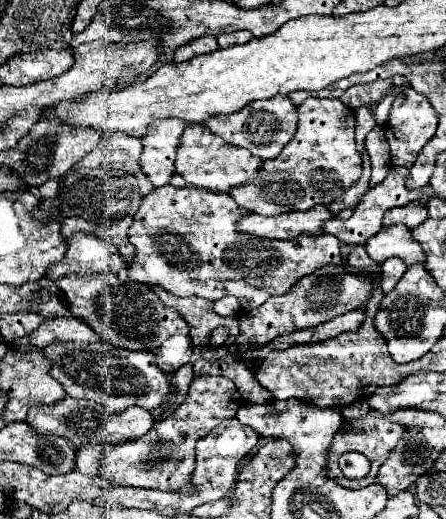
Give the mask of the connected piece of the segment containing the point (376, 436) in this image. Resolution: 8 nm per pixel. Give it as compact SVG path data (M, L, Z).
M374 412L372 416L368 416L368 418L364 418L364 420L344 420L342 426L340 426L340 430L338 430L338 434L334 436L334 442L332 442L332 446L330 446L328 451L328 476L335 482L336 480L342 480L342 482L344 482L344 480L349 480L342 474L339 468L338 456L346 451L356 450L356 452L362 452L362 454L370 460L370 464L372 464L368 476L360 480L360 488L372 484L372 482L376 480L378 468L380 468L382 462L388 458L390 450L398 444L398 440L402 440L404 436L406 436L406 426L398 426L398 422L390 422L386 416L376 414L376 412Z

